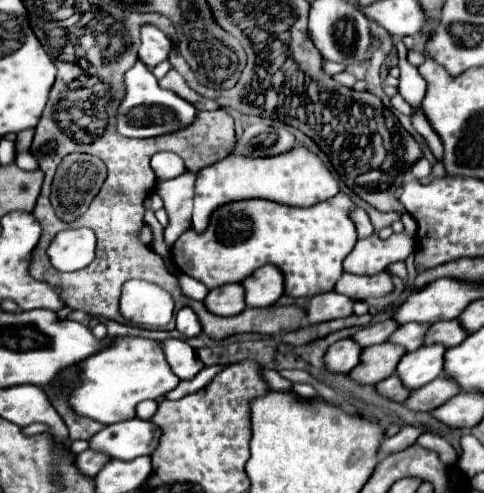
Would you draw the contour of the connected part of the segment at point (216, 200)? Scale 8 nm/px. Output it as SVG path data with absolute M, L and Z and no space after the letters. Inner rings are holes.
M296 145L294 151L276 157L264 159L248 159L240 155L230 155L210 167L204 167L198 173L196 181L196 197L190 227L202 233L208 227L208 219L216 207L224 203L232 203L236 199L268 199L282 205L292 207L310 207L320 201L332 199L338 193L338 183L324 167L324 163L310 153L306 147Z

